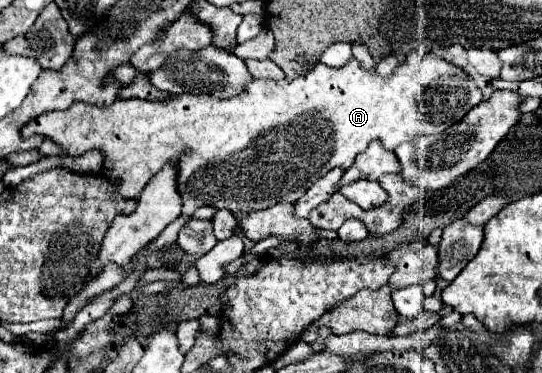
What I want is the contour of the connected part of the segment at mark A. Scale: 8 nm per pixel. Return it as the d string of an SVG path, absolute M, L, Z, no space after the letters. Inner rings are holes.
M413 50L405 62L401 62L391 78L381 78L375 68L365 72L359 68L357 60L351 58L343 68L335 70L325 64L317 64L311 72L295 78L293 82L287 80L253 80L245 92L235 98L215 98L205 94L177 94L167 96L165 100L115 100L111 106L91 106L85 102L73 102L67 110L45 112L25 124L21 136L29 138L33 134L41 134L53 140L61 148L61 156L83 156L85 152L99 150L103 154L101 176L107 180L119 180L117 192L123 198L139 198L145 184L155 176L167 162L177 162L177 190L181 192L183 200L183 214L167 226L155 242L149 244L145 252L141 252L139 264L131 274L123 278L119 286L97 294L91 304L87 304L75 320L57 332L49 344L53 346L69 346L71 338L75 338L85 324L101 318L113 302L121 296L131 292L137 282L147 272L147 258L161 250L167 244L177 240L177 232L181 226L191 218L191 214L201 206L213 206L217 210L229 210L231 214L245 214L253 210L265 210L275 202L293 202L313 180L325 176L331 168L349 168L359 152L363 152L369 142L379 140L385 150L393 150L403 142L413 140L419 134L439 134L445 128L457 124L473 106L481 102L483 94L473 84L471 76L465 74L461 68L431 56L423 54L421 50Z

